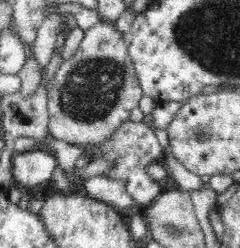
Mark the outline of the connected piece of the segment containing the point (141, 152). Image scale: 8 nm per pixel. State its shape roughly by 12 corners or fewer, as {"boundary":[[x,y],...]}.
{"boundary":[[126,120],[83,163],[109,161],[140,209],[163,193],[149,174],[165,151],[147,123]]}

